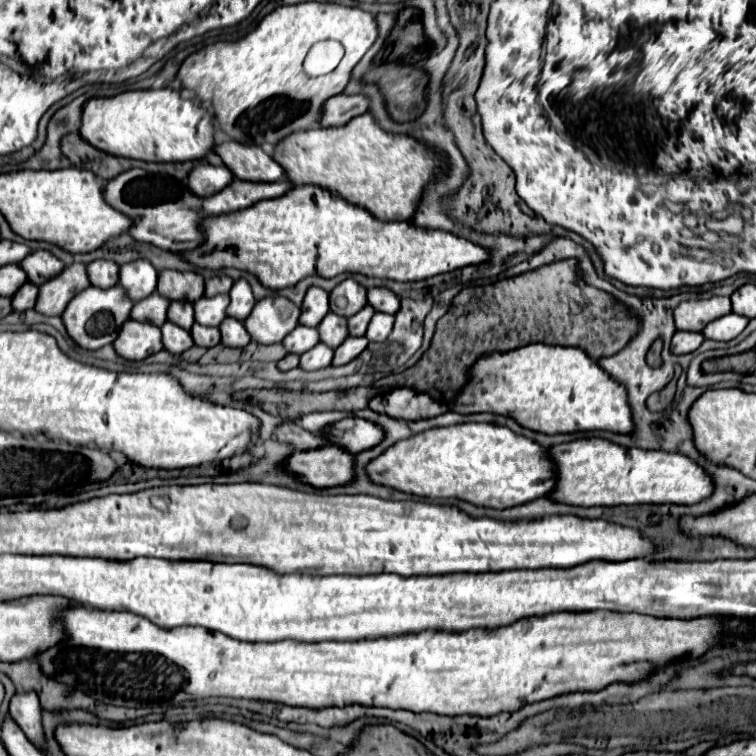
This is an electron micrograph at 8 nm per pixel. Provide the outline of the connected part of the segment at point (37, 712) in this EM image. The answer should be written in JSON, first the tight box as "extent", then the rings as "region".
{"extent":[10,692,44,750],"region":[[[20,692],[10,702],[10,716],[22,728],[22,732],[36,744],[36,748],[44,750],[44,728],[42,728],[42,706],[38,702],[36,692]]]}

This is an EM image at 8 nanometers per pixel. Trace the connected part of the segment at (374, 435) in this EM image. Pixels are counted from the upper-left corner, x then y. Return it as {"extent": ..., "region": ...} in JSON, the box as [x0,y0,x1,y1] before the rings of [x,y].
{"extent":[324,416,384,454],"region":[[[348,416],[340,422],[334,422],[324,430],[330,444],[340,444],[350,454],[358,454],[378,446],[384,440],[384,428],[356,416]]]}

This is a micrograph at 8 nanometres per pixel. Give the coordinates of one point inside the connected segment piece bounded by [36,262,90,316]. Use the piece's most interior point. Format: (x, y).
(55, 294)

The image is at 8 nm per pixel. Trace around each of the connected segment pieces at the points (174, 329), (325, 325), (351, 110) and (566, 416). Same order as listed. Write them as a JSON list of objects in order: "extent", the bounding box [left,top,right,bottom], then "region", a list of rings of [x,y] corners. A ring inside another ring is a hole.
[{"extent":[160,322,194,354],"region":[[[164,322],[160,330],[162,330],[162,344],[172,354],[182,354],[184,350],[194,346],[194,340],[192,340],[190,332],[172,324],[172,322]]]},{"extent":[318,312,348,348],"region":[[[328,312],[328,316],[318,324],[320,342],[328,344],[330,348],[338,348],[348,338],[348,318]]]},{"extent":[322,94,370,126],"region":[[[338,94],[332,96],[326,104],[324,104],[324,116],[322,116],[322,126],[340,126],[346,124],[348,120],[366,114],[370,108],[370,102],[366,96],[362,94]]]},{"extent":[452,344,632,434],"region":[[[528,344],[512,352],[498,352],[482,356],[478,364],[470,370],[472,380],[458,394],[452,404],[454,412],[472,414],[472,412],[494,412],[502,416],[512,416],[524,428],[544,432],[544,434],[570,434],[570,432],[590,432],[590,430],[610,430],[618,434],[630,434],[632,424],[632,406],[628,404],[626,388],[608,376],[600,368],[598,360],[586,356],[582,348],[566,346],[546,346],[546,344]]]}]

